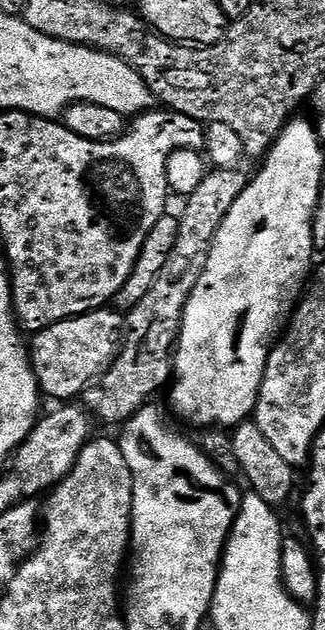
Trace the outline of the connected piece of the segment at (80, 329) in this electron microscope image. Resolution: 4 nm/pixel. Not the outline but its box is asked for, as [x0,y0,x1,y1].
[28,308,124,404]

